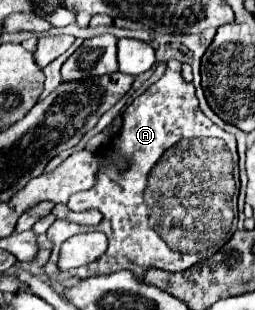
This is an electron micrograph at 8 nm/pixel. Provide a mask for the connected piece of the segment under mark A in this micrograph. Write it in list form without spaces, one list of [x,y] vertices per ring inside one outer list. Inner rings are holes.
[[[176,60],[168,62],[168,68],[164,76],[154,82],[144,94],[134,98],[134,102],[124,110],[124,120],[122,128],[110,138],[110,142],[102,148],[96,150],[96,154],[102,156],[100,160],[100,170],[96,174],[96,182],[90,190],[76,192],[68,200],[68,208],[72,210],[88,210],[96,208],[104,214],[102,222],[94,228],[98,232],[104,232],[108,236],[108,250],[102,254],[92,264],[80,266],[76,270],[60,272],[56,262],[58,262],[58,252],[60,244],[80,232],[90,232],[88,226],[72,224],[72,222],[54,222],[46,236],[52,240],[52,254],[50,260],[44,266],[44,274],[52,282],[68,282],[68,280],[86,280],[92,276],[102,276],[102,274],[112,274],[118,270],[134,270],[138,276],[144,274],[144,268],[164,268],[170,272],[182,272],[188,270],[190,266],[198,264],[196,260],[184,260],[184,256],[176,256],[176,252],[170,250],[170,246],[160,238],[158,232],[154,232],[150,220],[148,220],[148,210],[144,204],[144,188],[146,188],[146,176],[150,168],[156,164],[156,160],[178,140],[182,138],[196,138],[196,136],[220,136],[222,140],[228,140],[228,148],[236,150],[236,138],[222,128],[218,128],[210,118],[202,114],[198,108],[198,98],[194,92],[194,86],[182,78],[182,64]],[[120,160],[128,162],[128,168],[120,170]]]

